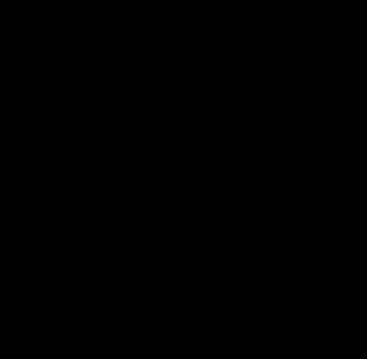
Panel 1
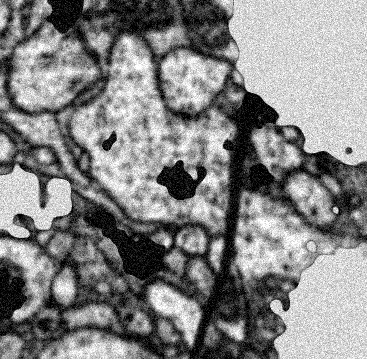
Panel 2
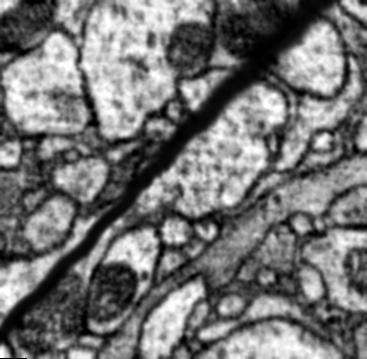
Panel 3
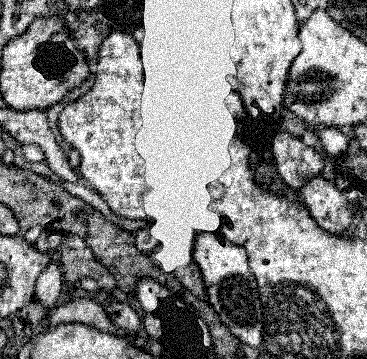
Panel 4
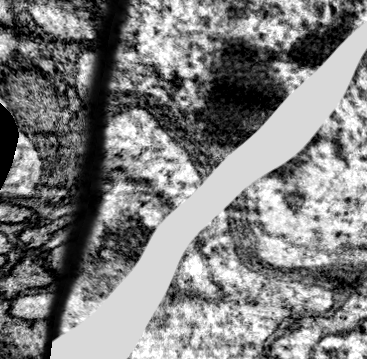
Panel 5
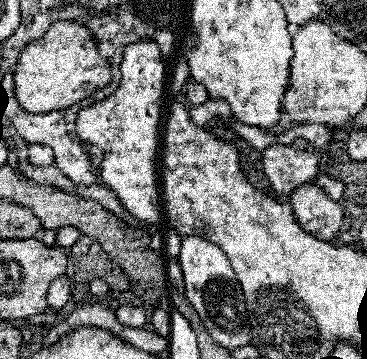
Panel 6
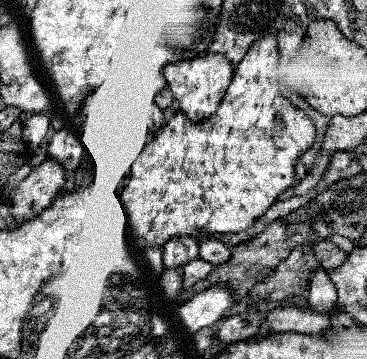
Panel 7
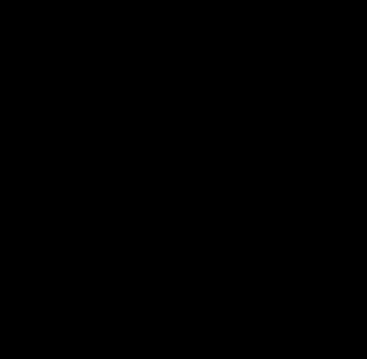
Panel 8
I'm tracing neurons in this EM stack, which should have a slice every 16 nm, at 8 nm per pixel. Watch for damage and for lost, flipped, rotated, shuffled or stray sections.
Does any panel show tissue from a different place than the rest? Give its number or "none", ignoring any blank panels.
5

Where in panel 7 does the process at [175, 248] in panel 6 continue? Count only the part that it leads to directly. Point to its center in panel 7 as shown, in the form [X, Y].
[178, 252]

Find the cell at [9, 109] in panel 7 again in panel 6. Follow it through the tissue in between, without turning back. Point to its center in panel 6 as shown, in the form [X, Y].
[361, 148]

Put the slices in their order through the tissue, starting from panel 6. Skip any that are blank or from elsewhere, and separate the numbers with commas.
6, 3, 4, 2, 7

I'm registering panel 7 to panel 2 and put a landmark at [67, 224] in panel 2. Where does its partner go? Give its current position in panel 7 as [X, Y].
[320, 233]

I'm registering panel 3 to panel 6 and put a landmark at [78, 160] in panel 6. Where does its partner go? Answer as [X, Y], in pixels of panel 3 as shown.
[288, 147]

